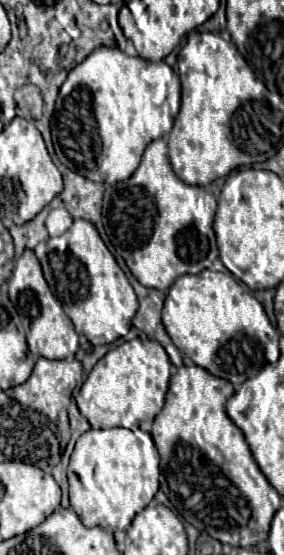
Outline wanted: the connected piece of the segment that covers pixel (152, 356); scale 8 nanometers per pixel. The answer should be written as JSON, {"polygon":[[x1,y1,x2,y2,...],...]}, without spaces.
{"polygon":[[140,339,126,341,110,349,90,371,76,403,80,413,90,421,90,429,126,427,134,429,142,421,154,419,162,409,162,399,168,393,172,363,164,347,156,341,142,343]]}

